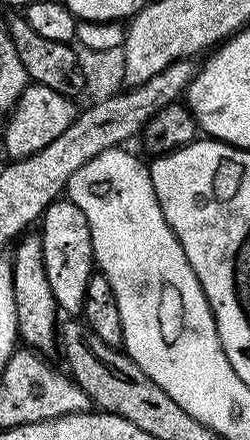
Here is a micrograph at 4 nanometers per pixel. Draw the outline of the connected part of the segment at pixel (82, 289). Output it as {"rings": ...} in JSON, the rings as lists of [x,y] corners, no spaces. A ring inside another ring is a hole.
{"rings":[[[69,198],[52,201],[42,215],[40,235],[44,246],[44,270],[48,270],[48,286],[52,286],[54,303],[63,313],[81,313],[88,282],[96,271],[90,227],[88,218],[84,218],[84,210],[80,210],[80,206],[73,204]]]}

